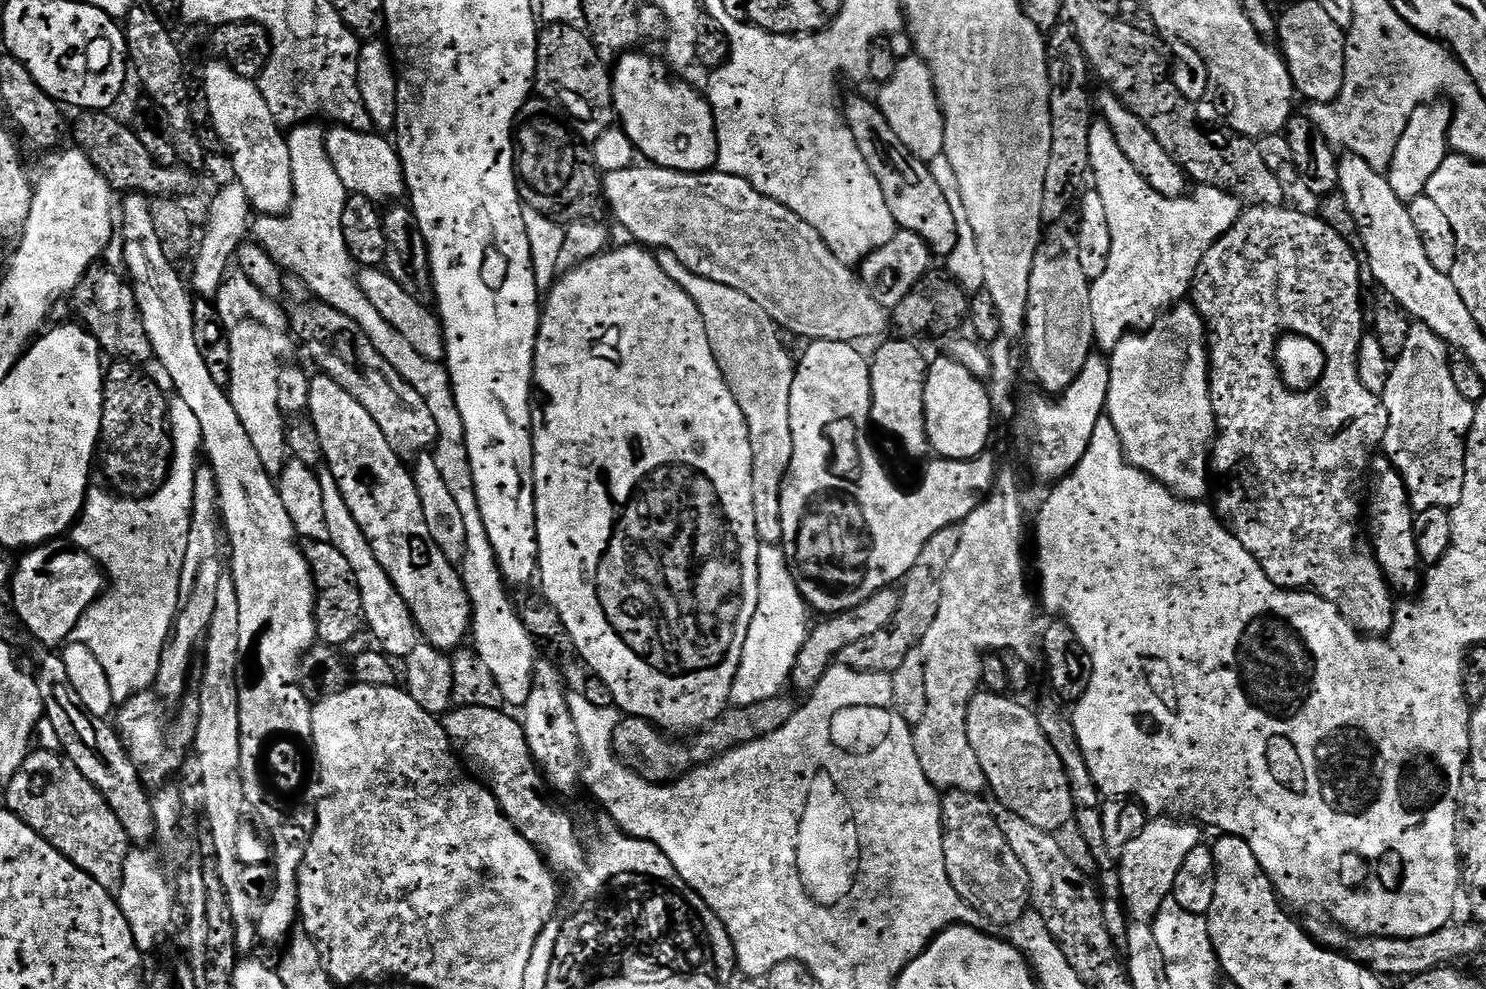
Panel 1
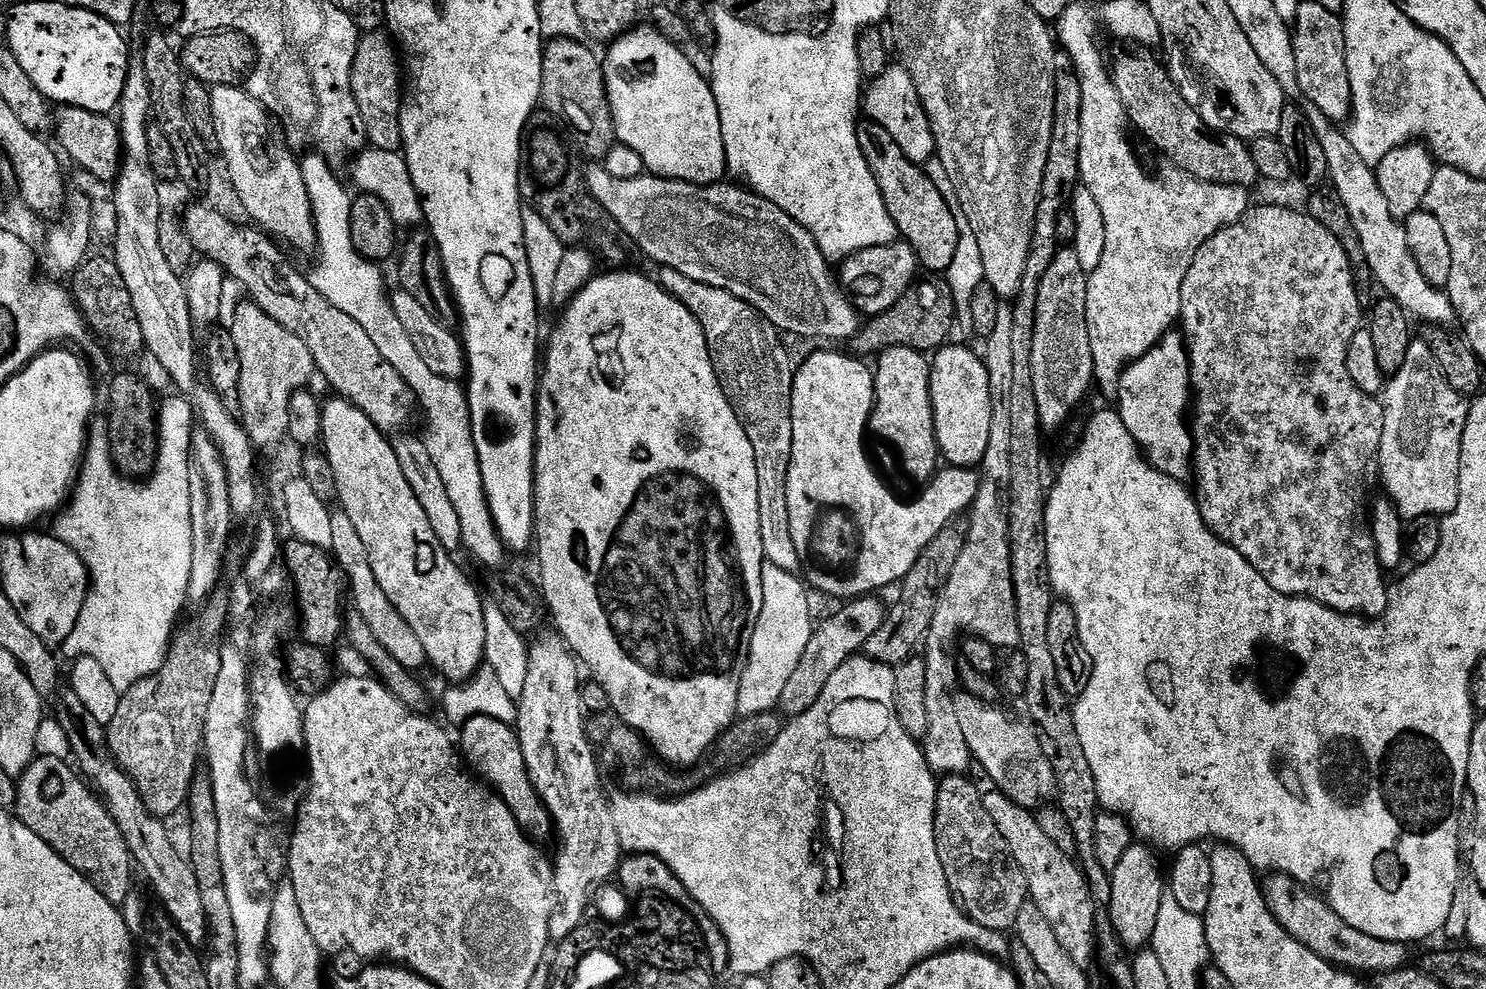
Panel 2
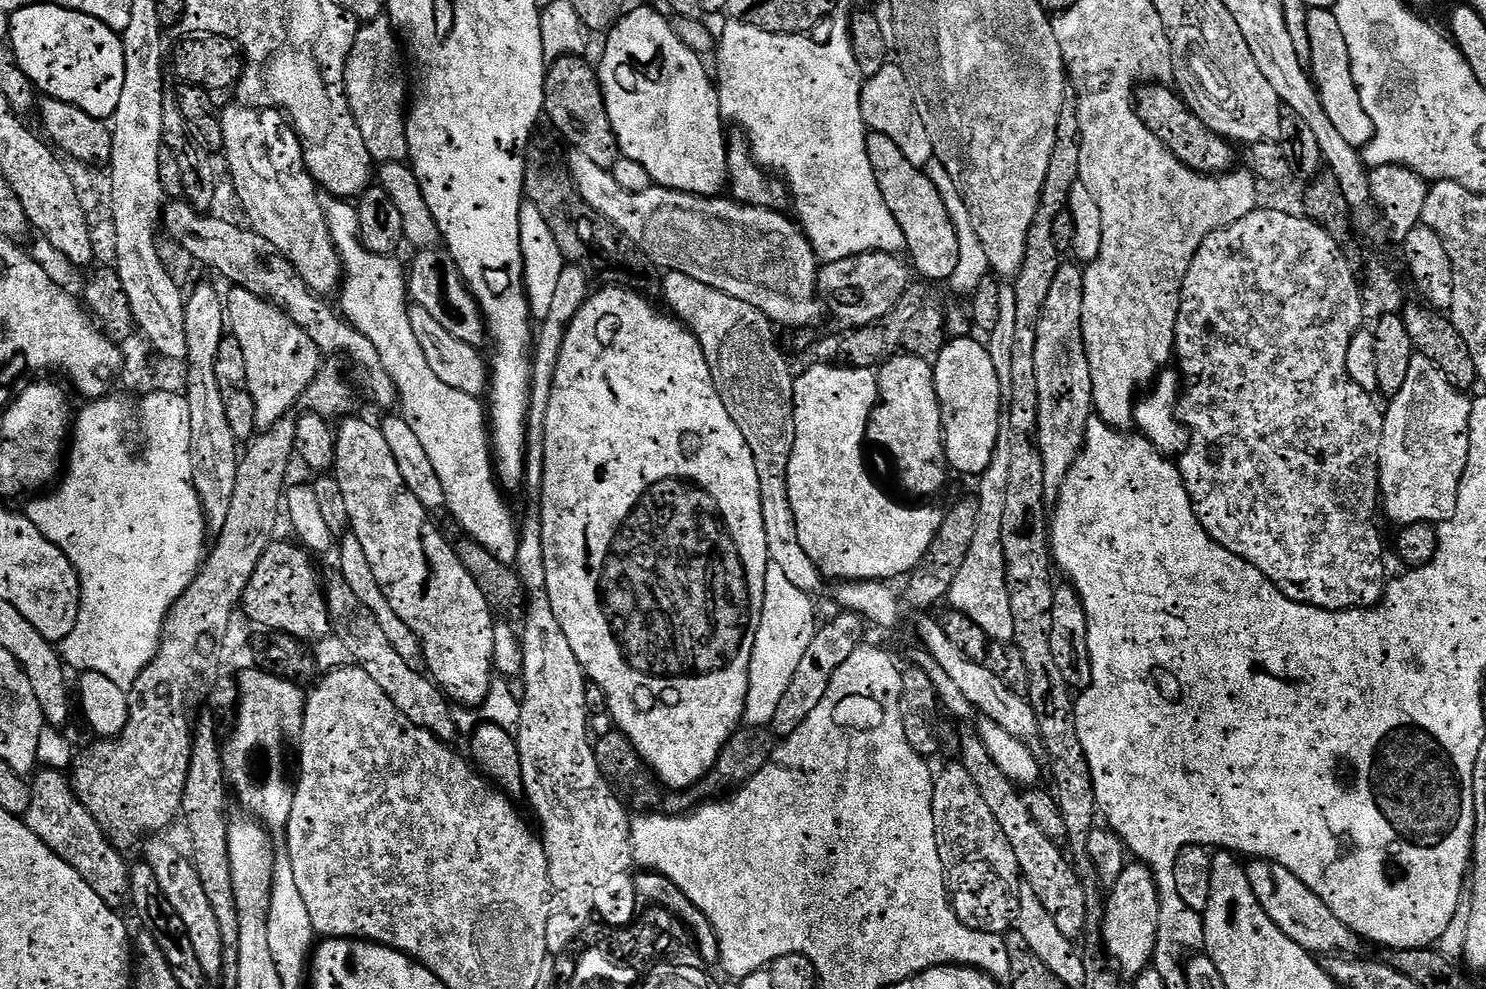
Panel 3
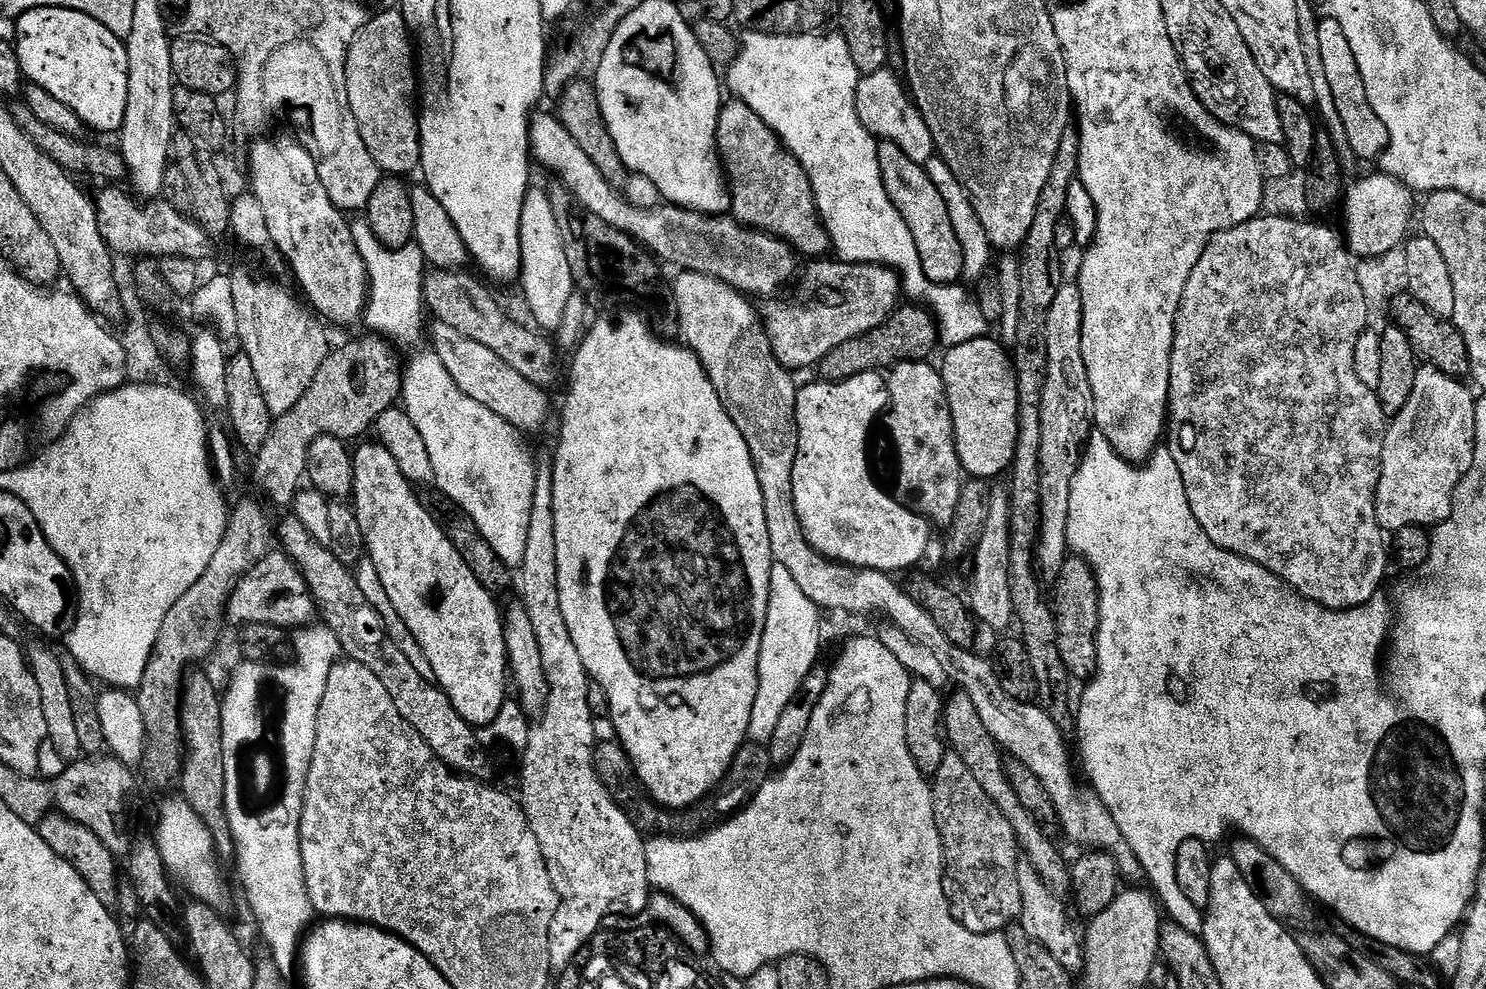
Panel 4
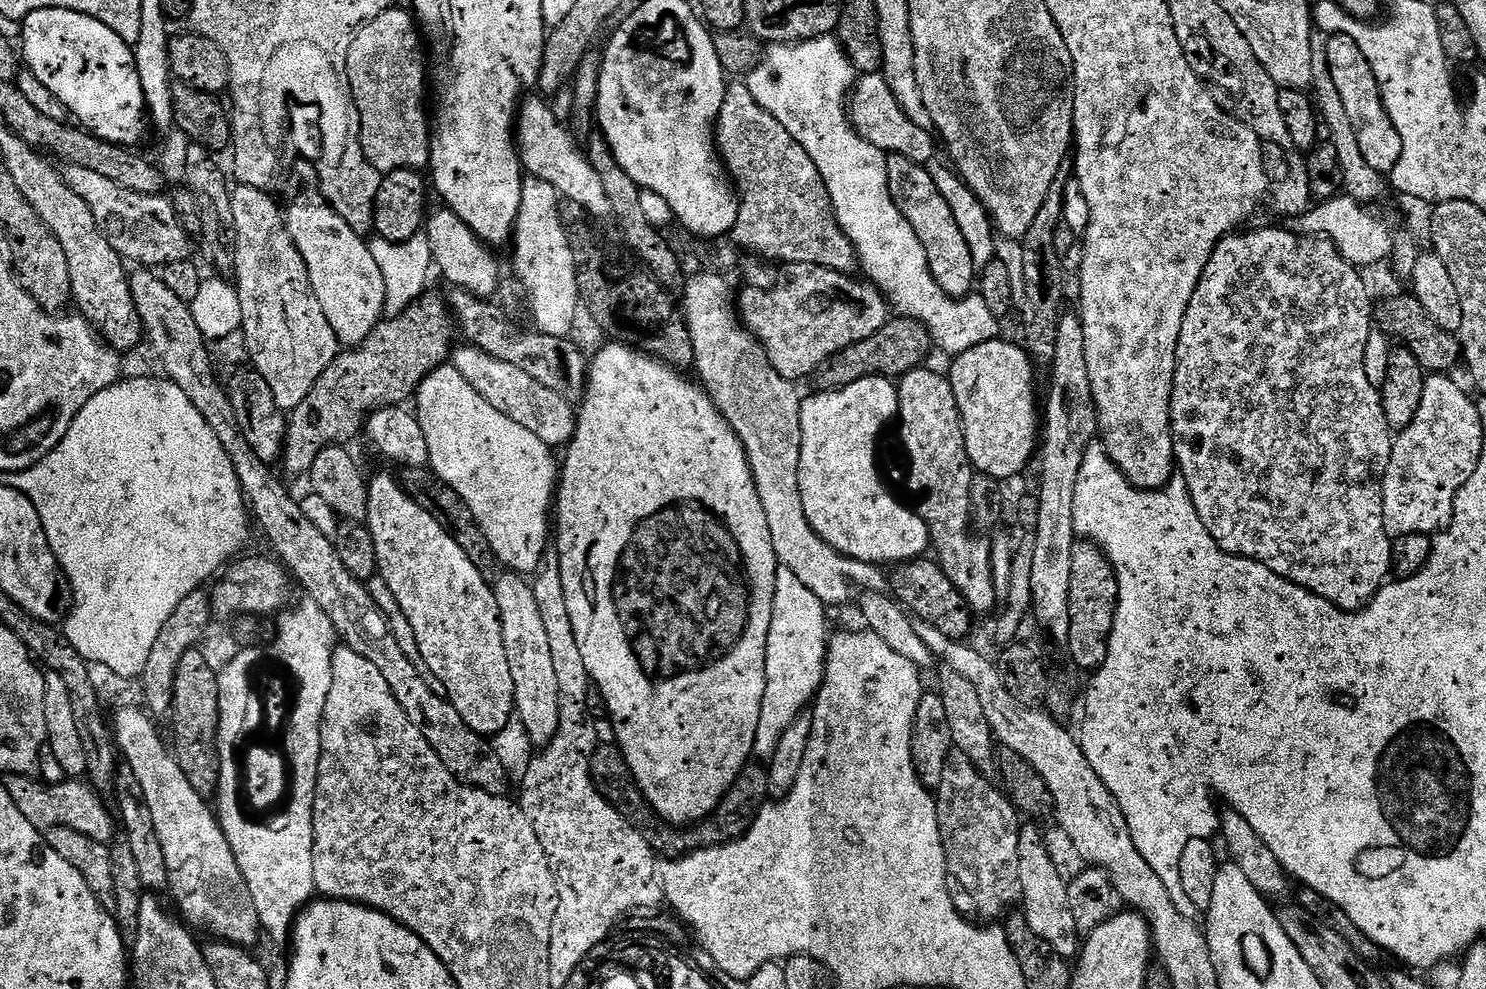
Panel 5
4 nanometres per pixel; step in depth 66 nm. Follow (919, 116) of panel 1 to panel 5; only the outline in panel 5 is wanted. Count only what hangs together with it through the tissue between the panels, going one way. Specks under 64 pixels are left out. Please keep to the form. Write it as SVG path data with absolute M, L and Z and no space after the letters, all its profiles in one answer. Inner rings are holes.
M861 75L859 77L854 88L854 95L850 100L850 119L853 128L863 140L878 146L886 154L905 156L916 164L927 165L928 159L936 152L935 146L932 145L933 133L915 124L905 114L883 75Z

